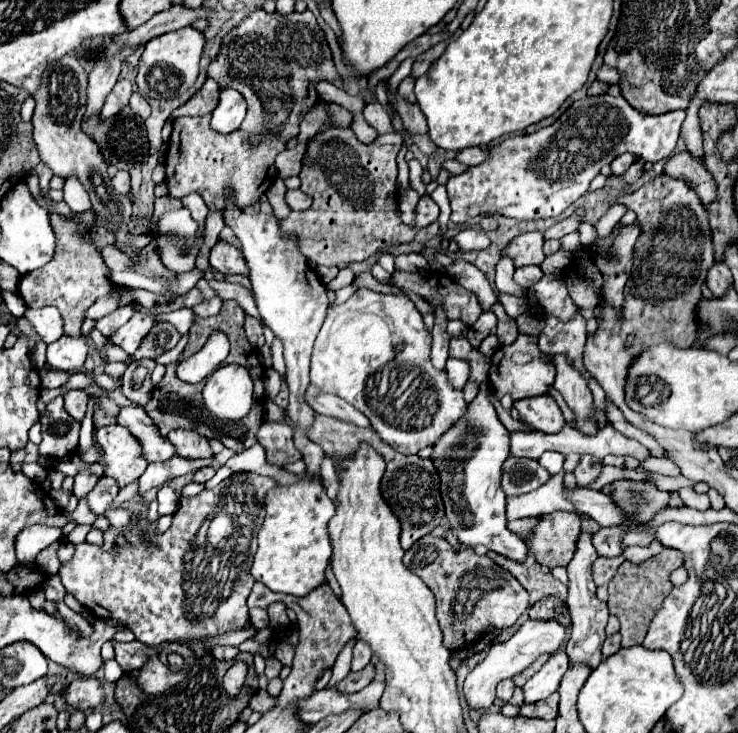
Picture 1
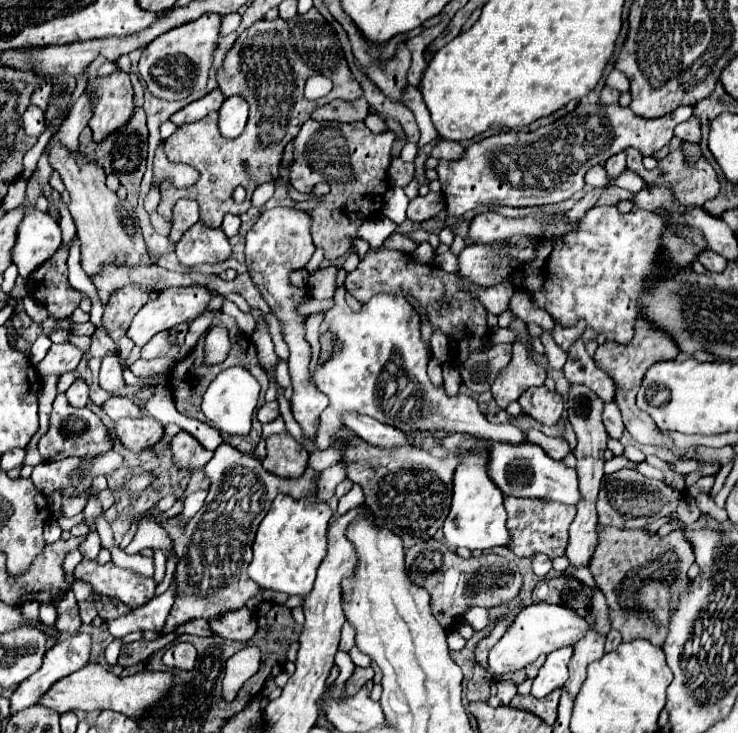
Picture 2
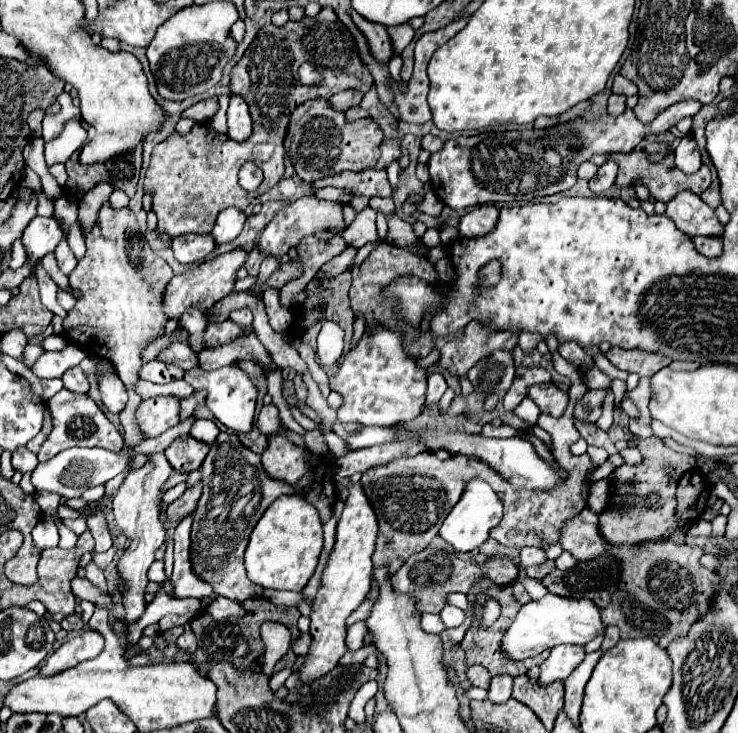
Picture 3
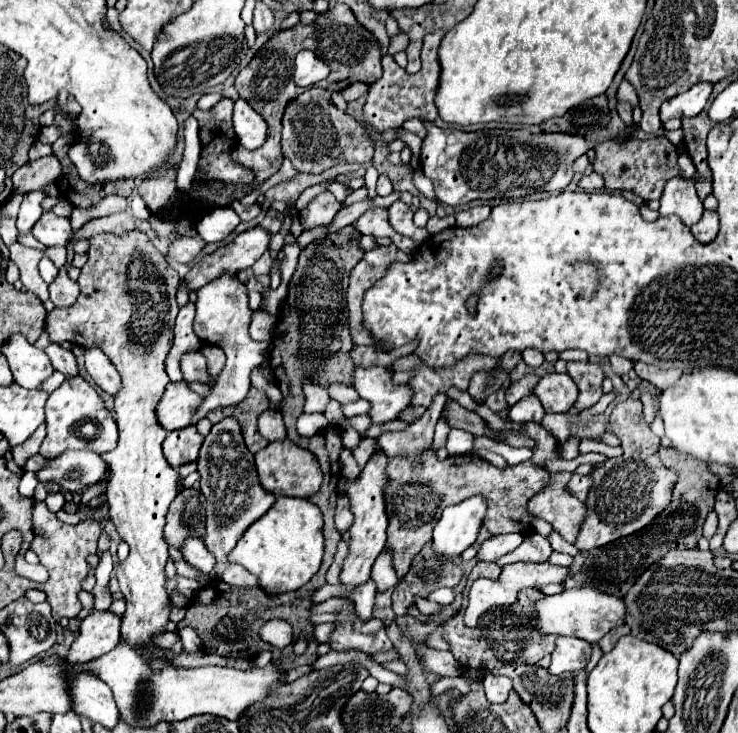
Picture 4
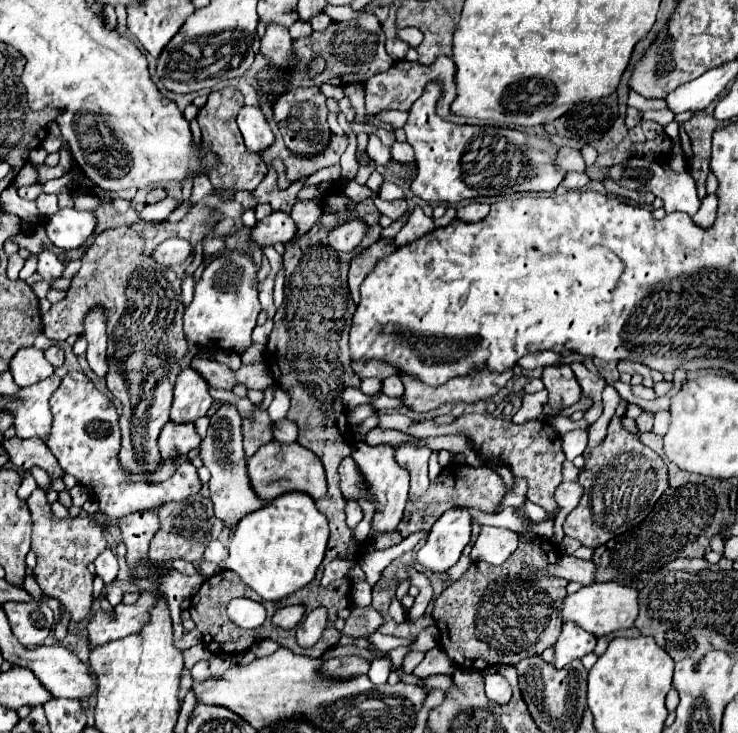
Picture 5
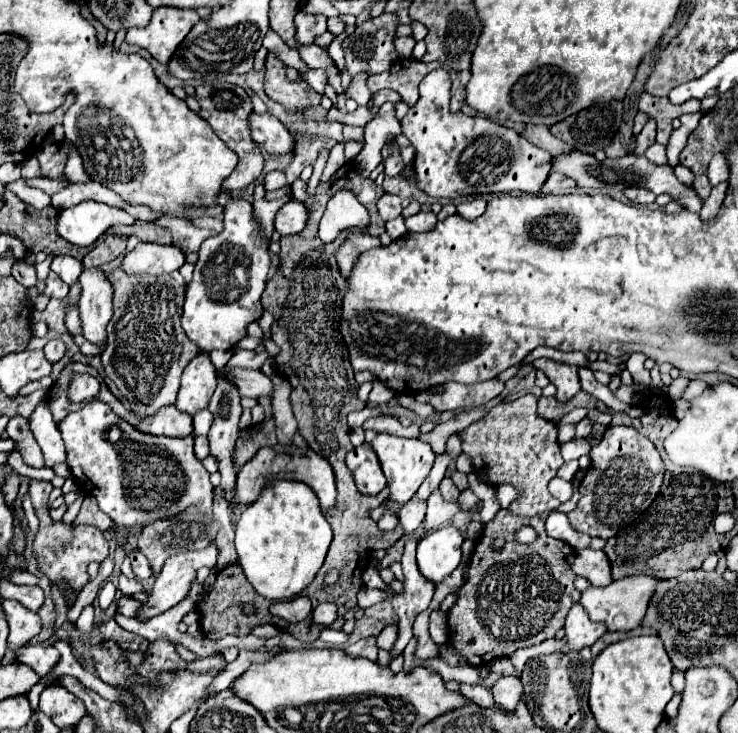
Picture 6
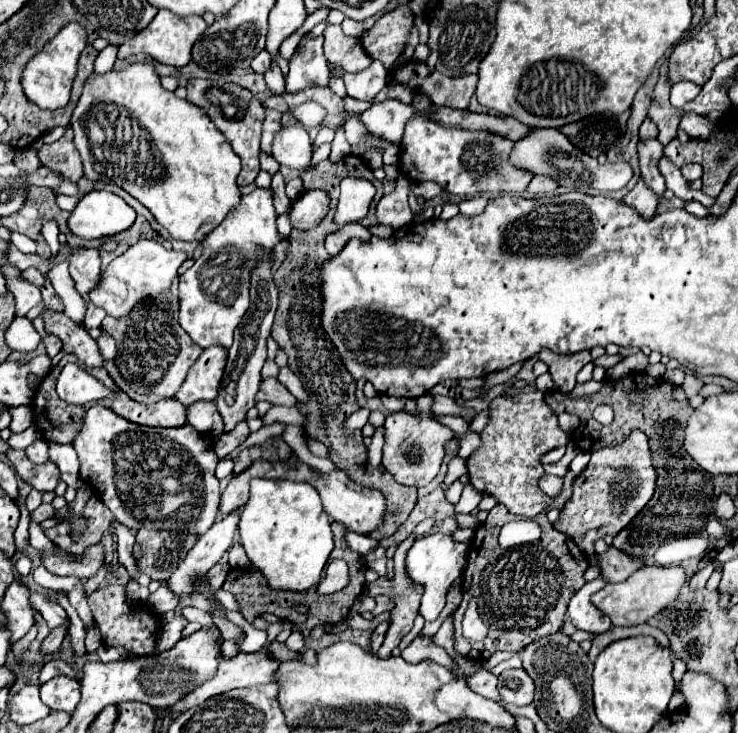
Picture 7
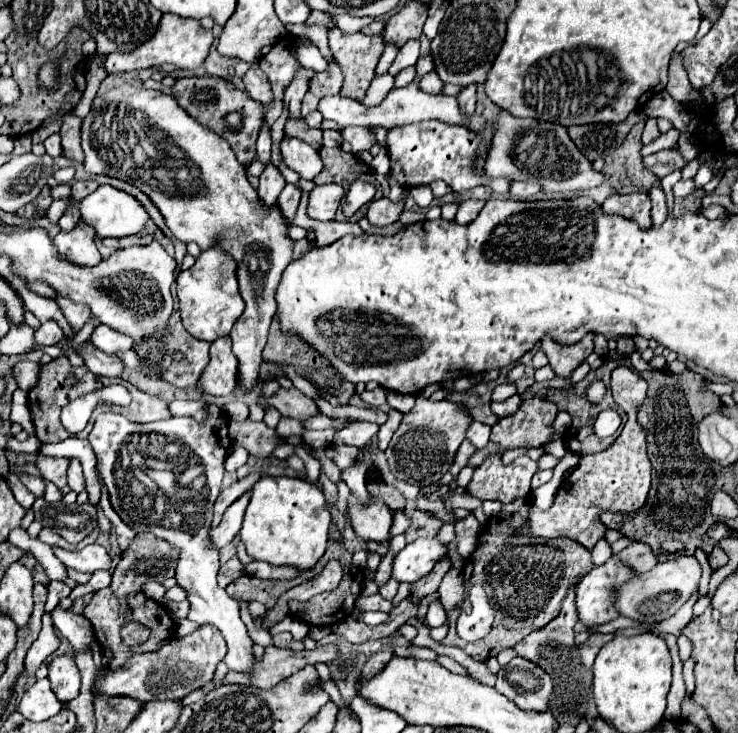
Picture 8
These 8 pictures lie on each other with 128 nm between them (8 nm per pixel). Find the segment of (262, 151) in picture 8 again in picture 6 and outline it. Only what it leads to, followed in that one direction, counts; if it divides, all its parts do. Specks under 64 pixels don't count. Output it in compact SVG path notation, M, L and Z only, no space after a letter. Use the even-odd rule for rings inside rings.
M278 170L266 174L266 178L264 178L264 188L266 188L266 192L280 190L280 188L284 188L286 184L288 184L288 182L286 182L286 176L284 176L282 172L278 172Z

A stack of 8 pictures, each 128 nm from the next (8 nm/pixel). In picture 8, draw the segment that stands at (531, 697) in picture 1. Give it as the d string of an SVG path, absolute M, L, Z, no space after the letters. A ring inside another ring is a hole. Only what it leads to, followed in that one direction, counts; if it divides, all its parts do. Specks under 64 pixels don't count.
M612 556L604 566L594 568L580 580L576 586L576 610L586 628L606 624L618 616L616 608L612 608L612 592L616 584L624 584L632 574L618 556Z

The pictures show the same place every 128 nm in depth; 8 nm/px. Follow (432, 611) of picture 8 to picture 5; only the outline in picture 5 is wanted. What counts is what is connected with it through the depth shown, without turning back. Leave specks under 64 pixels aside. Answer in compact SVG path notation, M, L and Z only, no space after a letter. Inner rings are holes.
M450 508L448 512L444 512L432 526L430 534L428 534L428 540L426 544L418 550L418 562L428 568L428 570L434 570L434 572L442 572L442 570L448 570L452 568L462 550L468 546L470 542L470 536L472 536L472 516L466 508ZM430 650L426 654L426 658L414 668L414 676L416 678L426 678L426 676L432 676L432 674L452 674L454 672L454 664L452 660L440 650Z

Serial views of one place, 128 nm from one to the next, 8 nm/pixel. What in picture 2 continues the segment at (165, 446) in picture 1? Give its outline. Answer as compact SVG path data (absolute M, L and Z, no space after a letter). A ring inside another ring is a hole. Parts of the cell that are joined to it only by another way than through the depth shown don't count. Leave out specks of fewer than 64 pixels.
M112 396L102 410L116 422L120 418L140 418L142 410L138 408L138 404L134 404L130 398L122 398L122 396Z

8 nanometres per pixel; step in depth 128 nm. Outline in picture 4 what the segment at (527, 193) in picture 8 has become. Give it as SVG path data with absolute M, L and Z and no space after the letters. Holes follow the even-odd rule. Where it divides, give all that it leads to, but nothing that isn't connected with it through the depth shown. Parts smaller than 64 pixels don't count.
M592 172L590 176L584 176L580 180L580 188L582 190L600 190L600 188L604 188L604 178L600 174Z

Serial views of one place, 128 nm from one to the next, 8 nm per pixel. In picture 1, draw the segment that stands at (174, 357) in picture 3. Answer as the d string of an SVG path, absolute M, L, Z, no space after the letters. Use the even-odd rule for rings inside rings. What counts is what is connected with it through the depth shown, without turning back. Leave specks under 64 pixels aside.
M156 324L148 336L144 336L142 344L138 346L138 350L134 352L134 360L142 360L142 358L156 358L162 352L170 350L176 346L176 342L180 340L178 330L172 324Z

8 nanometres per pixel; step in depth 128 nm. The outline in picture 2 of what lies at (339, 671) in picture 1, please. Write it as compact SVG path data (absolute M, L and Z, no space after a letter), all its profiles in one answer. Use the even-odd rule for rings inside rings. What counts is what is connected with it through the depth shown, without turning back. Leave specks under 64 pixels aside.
M346 622L346 624L344 624L344 628L342 628L340 650L342 650L342 652L348 652L352 646L354 646L354 632L352 632L352 626Z

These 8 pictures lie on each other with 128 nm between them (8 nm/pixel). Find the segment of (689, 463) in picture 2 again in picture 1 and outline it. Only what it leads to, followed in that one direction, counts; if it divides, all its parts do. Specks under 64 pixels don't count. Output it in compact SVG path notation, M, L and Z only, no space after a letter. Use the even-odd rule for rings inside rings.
M650 456L641 463L641 466L650 472L659 473L665 476L677 477L681 475L680 468L668 458L657 458Z

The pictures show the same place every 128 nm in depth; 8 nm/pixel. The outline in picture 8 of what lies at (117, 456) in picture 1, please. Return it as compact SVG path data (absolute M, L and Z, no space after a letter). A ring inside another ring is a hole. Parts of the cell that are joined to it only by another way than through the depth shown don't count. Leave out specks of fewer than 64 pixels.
M220 338L210 346L210 362L204 368L196 388L210 396L228 396L236 388L236 356L230 350L230 338Z

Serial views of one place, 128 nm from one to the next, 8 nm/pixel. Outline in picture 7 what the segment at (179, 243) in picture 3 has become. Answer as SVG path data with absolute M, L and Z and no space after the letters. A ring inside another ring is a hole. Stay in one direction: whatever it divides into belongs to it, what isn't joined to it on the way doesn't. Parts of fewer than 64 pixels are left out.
M140 240L110 262L106 272L102 274L100 284L90 292L90 302L104 308L108 316L126 316L144 298L158 296L162 290L168 290L170 282L178 276L180 264L186 258L188 256L182 250L166 250L156 240Z

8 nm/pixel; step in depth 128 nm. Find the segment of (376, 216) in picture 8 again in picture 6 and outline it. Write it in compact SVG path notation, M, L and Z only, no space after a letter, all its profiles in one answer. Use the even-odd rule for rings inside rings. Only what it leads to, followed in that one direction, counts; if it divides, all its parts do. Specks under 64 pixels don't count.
M384 194L380 200L378 200L378 212L384 220L392 220L392 218L398 218L400 212L402 212L402 200L400 196L392 196L392 194Z

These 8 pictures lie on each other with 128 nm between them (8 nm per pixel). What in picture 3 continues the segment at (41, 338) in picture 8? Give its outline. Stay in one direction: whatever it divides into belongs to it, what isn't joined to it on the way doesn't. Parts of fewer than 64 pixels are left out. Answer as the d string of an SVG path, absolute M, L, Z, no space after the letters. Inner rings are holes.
M29 343L24 351L24 364L26 367L31 368L33 363L44 352L44 349L40 345ZM80 366L68 370L68 372L62 376L62 380L64 380L64 388L70 390L70 392L76 392L76 394L86 394L88 388L90 388L88 378L86 378L84 372L80 370Z

